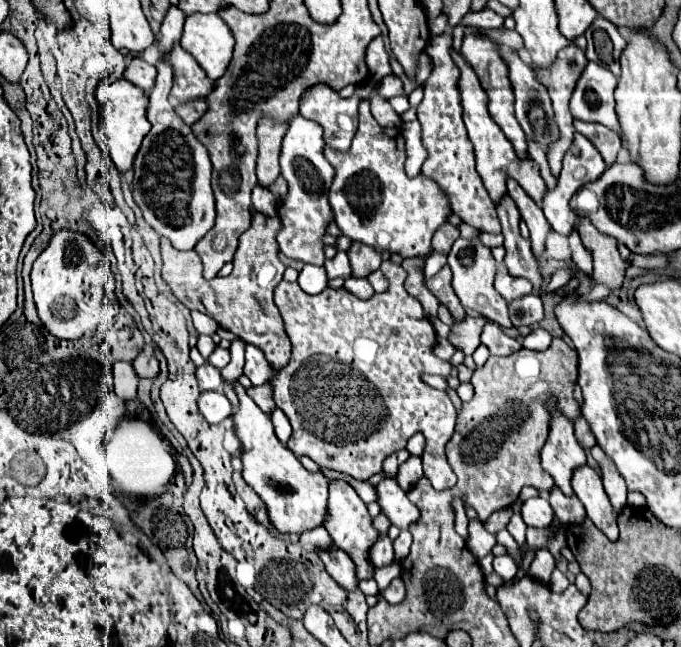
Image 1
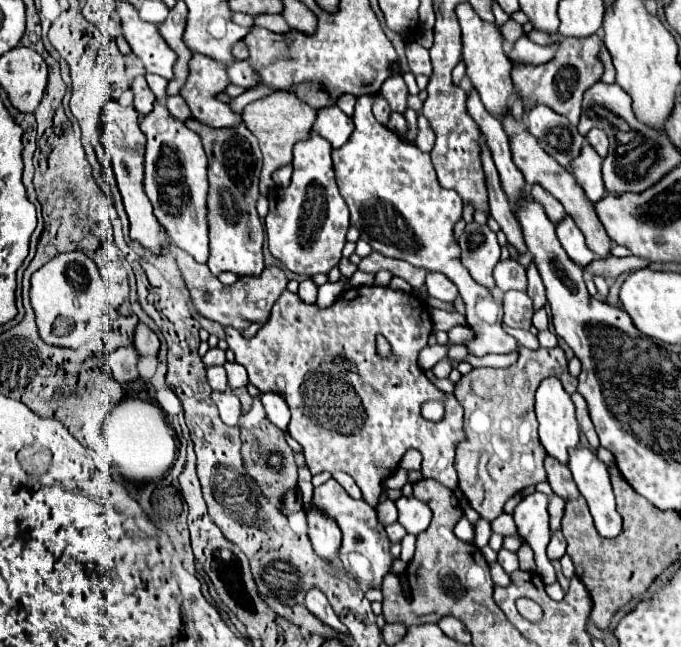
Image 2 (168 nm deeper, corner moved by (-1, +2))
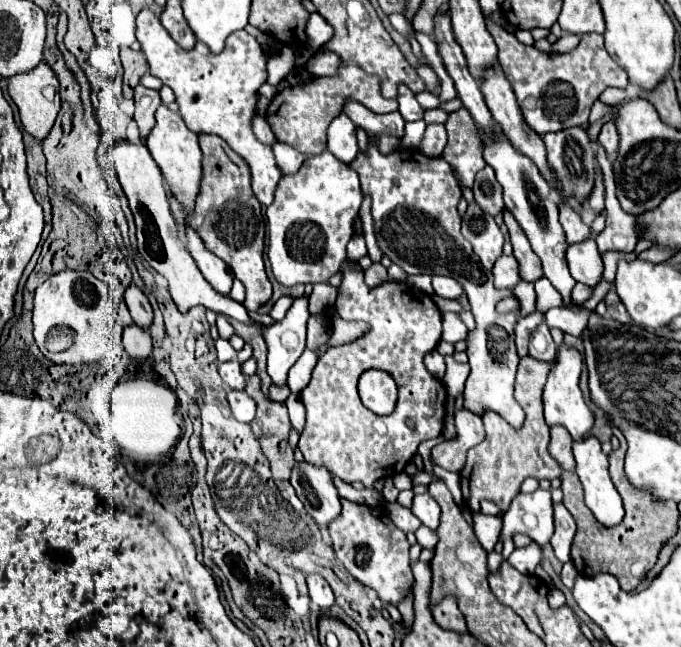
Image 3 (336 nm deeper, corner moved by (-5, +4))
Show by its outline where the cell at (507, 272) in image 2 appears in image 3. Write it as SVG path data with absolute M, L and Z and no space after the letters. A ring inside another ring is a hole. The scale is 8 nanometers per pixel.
M502 255L492 267L492 275L498 289L512 289L520 281L518 261L512 255Z

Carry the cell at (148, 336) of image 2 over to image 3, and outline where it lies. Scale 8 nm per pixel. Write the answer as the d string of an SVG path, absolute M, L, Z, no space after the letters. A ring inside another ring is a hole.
M132 283L124 293L124 301L128 305L128 311L134 319L134 323L144 325L144 329L148 329L152 323L152 307L150 307L148 297Z

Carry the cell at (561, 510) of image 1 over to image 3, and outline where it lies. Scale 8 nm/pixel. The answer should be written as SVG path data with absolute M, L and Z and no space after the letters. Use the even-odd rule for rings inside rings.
M552 425L552 441L550 441L550 453L556 457L560 467L564 471L574 471L574 457L572 457L572 443L574 439L562 425Z

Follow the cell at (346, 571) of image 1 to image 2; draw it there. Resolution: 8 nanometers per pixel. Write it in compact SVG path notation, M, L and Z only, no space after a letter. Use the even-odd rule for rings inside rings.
M316 507L308 511L306 519L308 519L308 537L312 541L316 555L320 555L324 561L330 563L336 561L342 543L342 535L336 523L332 523L332 519L324 519L324 515L316 511Z

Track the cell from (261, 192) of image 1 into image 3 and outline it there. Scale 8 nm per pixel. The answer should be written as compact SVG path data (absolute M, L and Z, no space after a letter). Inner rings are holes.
M148 7L138 13L136 25L136 39L140 41L148 59L150 73L174 91L186 127L198 135L206 133L222 137L248 163L252 175L252 191L256 199L268 207L274 201L274 189L280 181L280 167L276 165L272 147L260 143L252 131L252 119L256 117L258 105L258 89L268 77L266 59L262 57L262 49L256 39L246 31L236 31L226 39L224 51L214 55L202 41L196 41L194 49L184 51L162 27L160 17Z

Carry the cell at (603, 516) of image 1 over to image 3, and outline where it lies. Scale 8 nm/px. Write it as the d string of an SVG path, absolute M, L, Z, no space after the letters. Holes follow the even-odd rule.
M586 437L582 441L574 443L574 459L576 459L576 473L584 485L584 495L586 495L586 505L594 513L594 517L602 525L618 525L624 517L624 507L622 499L608 475L608 457L600 449L600 441L596 437Z

